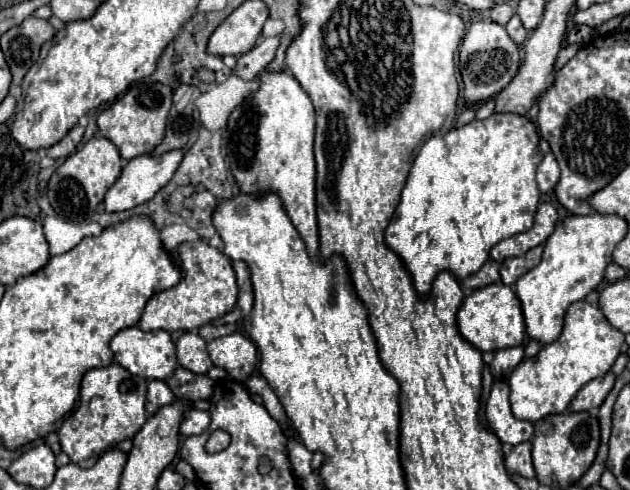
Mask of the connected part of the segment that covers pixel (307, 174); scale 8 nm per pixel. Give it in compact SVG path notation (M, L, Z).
M287 71L263 73L261 87L255 95L247 97L231 115L227 123L227 133L223 137L225 161L239 189L247 195L279 195L283 209L287 211L291 223L299 231L307 253L315 261L319 257L319 229L317 229L317 205L315 205L315 159L313 159L313 133L315 133L315 109L309 95L301 89L297 79Z

